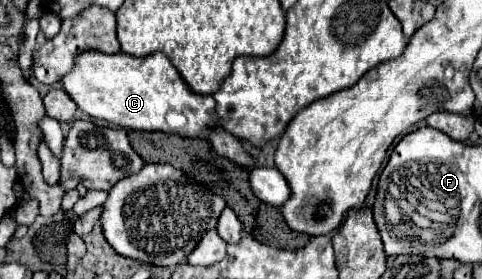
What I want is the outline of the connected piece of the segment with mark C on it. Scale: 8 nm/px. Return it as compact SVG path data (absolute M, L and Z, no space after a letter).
M87 51L79 57L73 71L63 77L63 87L87 115L115 123L123 129L205 137L207 131L219 127L213 95L191 91L163 53L129 57L125 53L105 55L99 51Z

